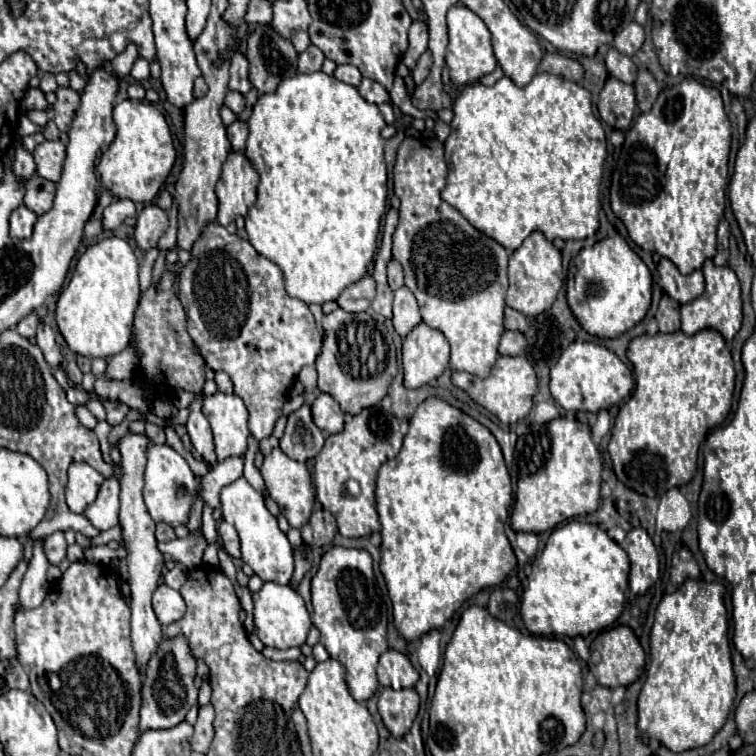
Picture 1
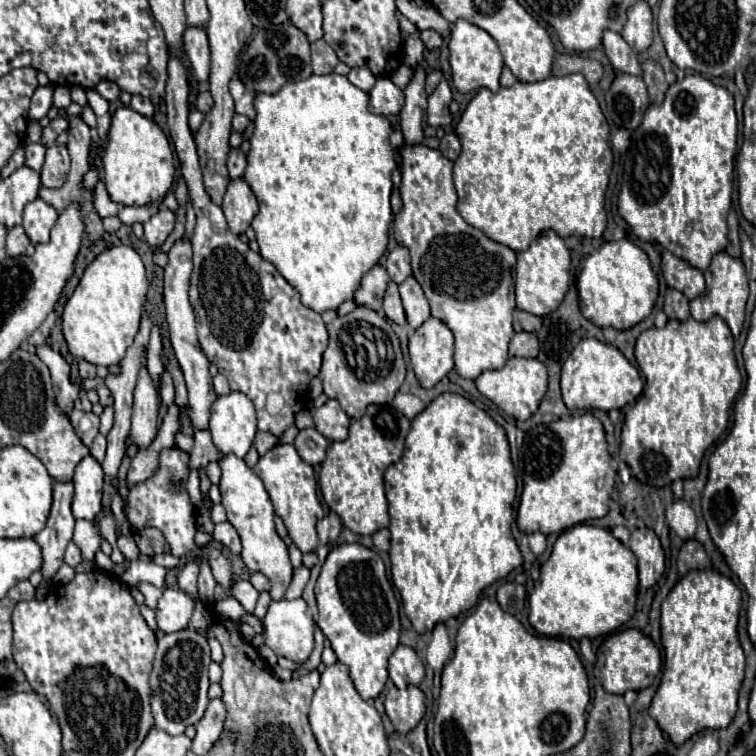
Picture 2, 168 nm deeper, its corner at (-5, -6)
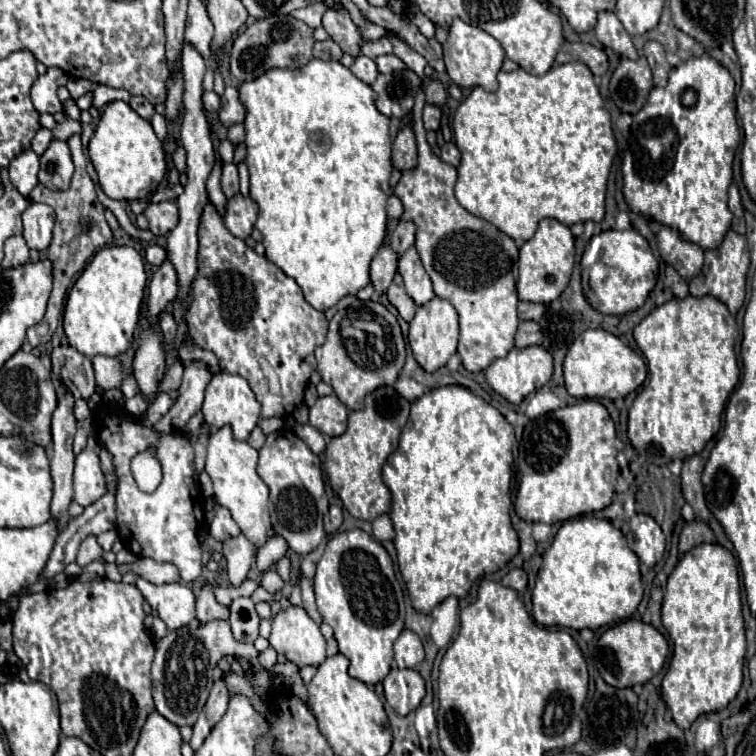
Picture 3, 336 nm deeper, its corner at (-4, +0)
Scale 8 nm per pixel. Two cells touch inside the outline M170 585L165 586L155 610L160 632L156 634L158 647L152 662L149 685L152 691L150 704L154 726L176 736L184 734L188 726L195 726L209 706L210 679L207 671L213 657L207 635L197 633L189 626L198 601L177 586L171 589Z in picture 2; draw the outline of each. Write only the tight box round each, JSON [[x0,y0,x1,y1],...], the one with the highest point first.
[[155,585,198,633],[149,626,213,735]]

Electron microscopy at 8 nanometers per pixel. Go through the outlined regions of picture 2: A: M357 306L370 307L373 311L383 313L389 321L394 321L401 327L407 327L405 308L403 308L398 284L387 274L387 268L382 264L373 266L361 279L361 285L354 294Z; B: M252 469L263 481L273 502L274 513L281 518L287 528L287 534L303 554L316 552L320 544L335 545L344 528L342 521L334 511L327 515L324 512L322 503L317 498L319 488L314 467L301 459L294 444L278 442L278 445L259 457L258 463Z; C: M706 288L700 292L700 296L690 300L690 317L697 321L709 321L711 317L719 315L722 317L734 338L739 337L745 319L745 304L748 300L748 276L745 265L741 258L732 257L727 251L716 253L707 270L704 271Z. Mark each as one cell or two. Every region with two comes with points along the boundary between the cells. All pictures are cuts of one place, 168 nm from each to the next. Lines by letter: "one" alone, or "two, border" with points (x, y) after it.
A: two, border (391, 279), (388, 282), (381, 303), (383, 312)
B: two, border (326, 515), (315, 526), (320, 543)
C: one

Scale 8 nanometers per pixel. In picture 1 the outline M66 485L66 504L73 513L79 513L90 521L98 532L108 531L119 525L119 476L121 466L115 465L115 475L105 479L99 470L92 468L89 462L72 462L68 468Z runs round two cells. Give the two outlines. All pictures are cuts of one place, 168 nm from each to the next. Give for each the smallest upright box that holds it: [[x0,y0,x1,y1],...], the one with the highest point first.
[[66,462,105,514],[81,465,121,532]]

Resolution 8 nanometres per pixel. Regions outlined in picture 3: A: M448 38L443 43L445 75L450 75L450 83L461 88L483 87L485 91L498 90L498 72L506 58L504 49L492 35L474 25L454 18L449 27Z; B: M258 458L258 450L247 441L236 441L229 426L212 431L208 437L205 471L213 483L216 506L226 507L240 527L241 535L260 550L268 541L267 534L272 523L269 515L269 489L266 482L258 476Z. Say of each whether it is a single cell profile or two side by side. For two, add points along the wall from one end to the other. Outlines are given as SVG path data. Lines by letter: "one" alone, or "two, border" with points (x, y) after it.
A: one
B: one

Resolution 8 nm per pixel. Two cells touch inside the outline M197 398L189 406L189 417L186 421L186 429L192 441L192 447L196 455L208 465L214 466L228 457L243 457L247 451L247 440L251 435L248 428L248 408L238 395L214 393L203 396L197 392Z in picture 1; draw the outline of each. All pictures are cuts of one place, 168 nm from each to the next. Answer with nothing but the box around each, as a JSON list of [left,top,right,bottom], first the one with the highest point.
[[186,392,217,465],[202,393,248,463]]

